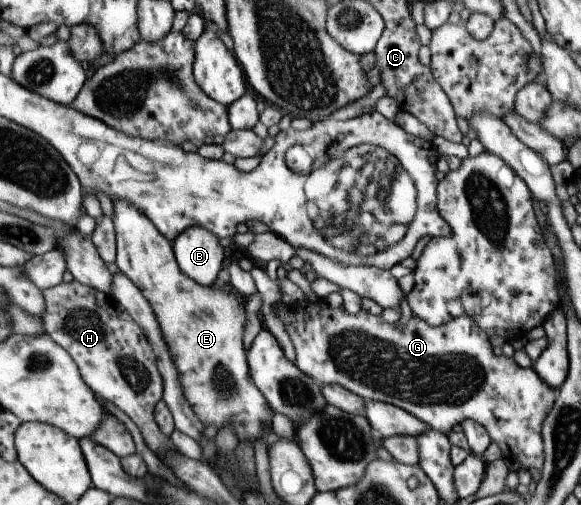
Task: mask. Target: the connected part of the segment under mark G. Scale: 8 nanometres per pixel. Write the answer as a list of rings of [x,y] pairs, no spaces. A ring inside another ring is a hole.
[[[322,300],[314,307],[299,303],[290,306],[289,308],[285,306],[280,311],[275,311],[273,308],[272,310],[281,320],[287,334],[289,335],[295,353],[295,366],[299,371],[306,374],[309,378],[312,378],[321,386],[338,384],[349,390],[349,392],[363,397],[365,400],[379,401],[398,406],[409,414],[412,414],[415,418],[422,420],[429,429],[433,429],[434,431],[443,434],[444,432],[451,431],[451,428],[453,428],[455,424],[460,424],[463,419],[474,420],[487,430],[490,439],[500,448],[500,452],[507,462],[515,461],[519,464],[519,468],[525,468],[526,470],[528,470],[528,468],[537,468],[537,470],[541,470],[542,462],[544,461],[542,436],[540,433],[541,423],[555,400],[557,389],[548,387],[543,383],[539,376],[537,376],[533,367],[519,367],[519,365],[513,361],[513,357],[507,358],[504,355],[493,355],[493,352],[491,351],[492,346],[489,345],[488,336],[483,331],[479,330],[479,327],[470,319],[470,317],[457,317],[450,320],[448,323],[432,327],[424,320],[421,320],[419,317],[415,317],[412,314],[403,330],[400,331],[395,327],[397,322],[392,325],[387,324],[381,319],[380,315],[370,315],[363,309],[356,314],[348,314],[344,311],[343,306],[332,308],[331,306],[326,305]]]

